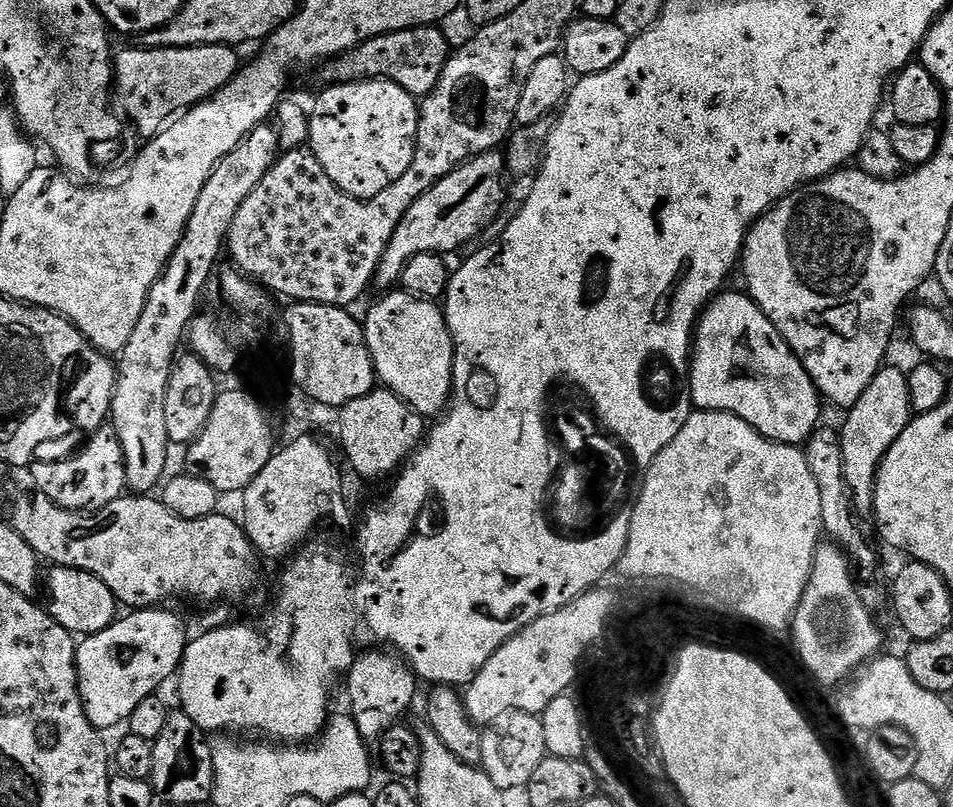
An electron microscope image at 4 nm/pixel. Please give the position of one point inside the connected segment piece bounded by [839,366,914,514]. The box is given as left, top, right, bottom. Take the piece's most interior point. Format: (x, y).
(876, 421)

